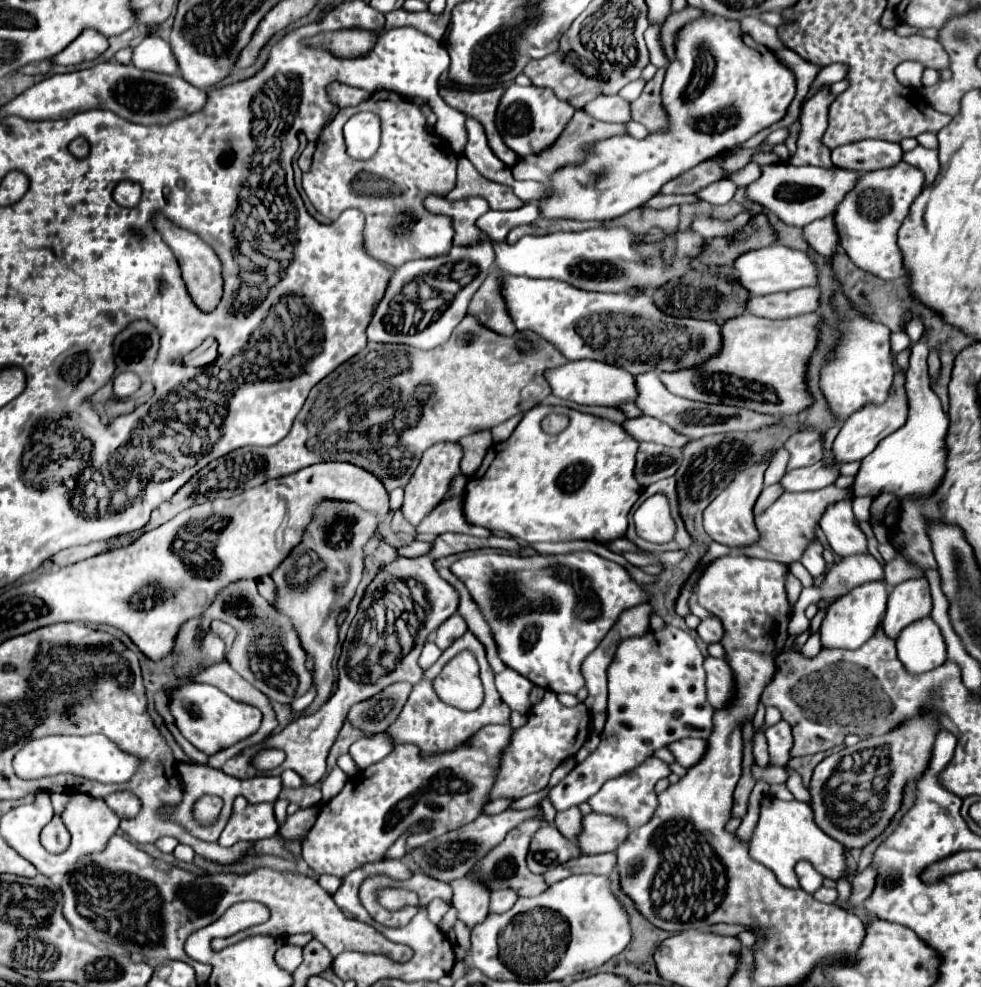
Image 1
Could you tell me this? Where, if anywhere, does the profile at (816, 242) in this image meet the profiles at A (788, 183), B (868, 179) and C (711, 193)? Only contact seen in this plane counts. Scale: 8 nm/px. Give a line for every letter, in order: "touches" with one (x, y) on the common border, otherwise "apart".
A: touches (817, 219)
B: touches (836, 228)
C: apart

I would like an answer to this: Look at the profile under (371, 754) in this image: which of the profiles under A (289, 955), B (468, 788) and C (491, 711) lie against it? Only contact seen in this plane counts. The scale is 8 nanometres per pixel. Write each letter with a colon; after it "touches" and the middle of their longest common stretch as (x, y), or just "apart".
A: apart
B: touches (377, 761)
C: touches (389, 737)

